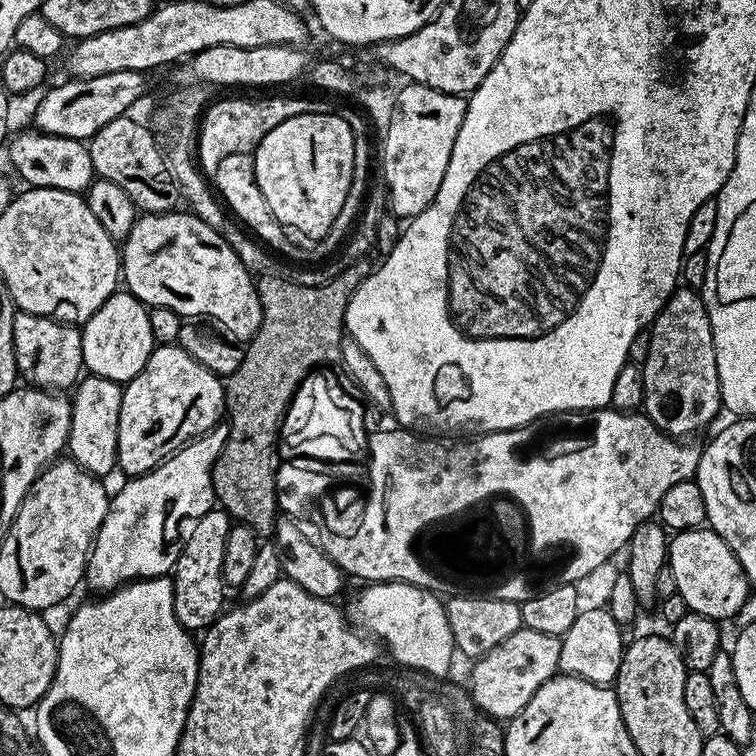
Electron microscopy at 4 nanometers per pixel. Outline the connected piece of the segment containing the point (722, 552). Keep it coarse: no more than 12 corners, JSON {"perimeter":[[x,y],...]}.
{"perimeter":[[707,526],[675,533],[666,566],[689,612],[725,622],[750,585]]}

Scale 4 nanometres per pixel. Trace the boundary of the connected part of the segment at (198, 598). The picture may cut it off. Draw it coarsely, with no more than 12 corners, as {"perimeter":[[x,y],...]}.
{"perimeter":[[213,506],[170,573],[174,614],[196,634],[225,611],[234,521]]}

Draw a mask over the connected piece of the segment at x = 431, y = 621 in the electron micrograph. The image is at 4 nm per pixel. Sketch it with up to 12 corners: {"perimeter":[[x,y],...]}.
{"perimeter":[[372,582],[351,623],[403,667],[437,678],[457,655],[445,601]]}

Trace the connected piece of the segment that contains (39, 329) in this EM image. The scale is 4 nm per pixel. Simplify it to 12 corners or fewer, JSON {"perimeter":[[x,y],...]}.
{"perimeter":[[17,311],[14,358],[34,388],[71,389],[79,327]]}

